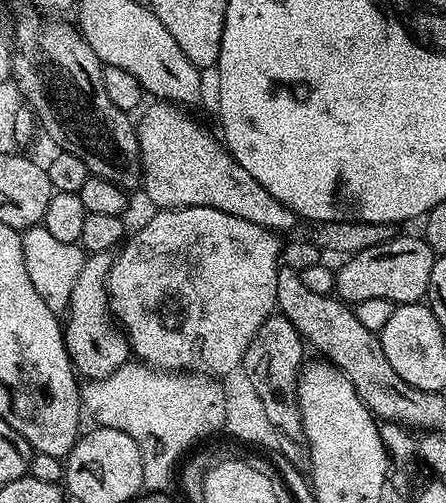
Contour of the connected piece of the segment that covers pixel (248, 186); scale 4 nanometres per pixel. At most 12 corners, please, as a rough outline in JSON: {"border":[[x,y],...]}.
{"border":[[188,108],[136,122],[158,210],[215,207],[278,235],[299,224]]}

